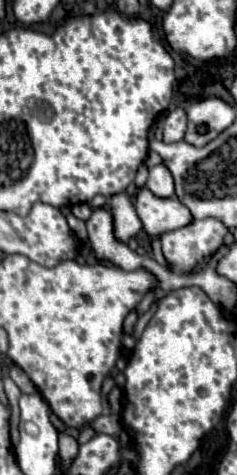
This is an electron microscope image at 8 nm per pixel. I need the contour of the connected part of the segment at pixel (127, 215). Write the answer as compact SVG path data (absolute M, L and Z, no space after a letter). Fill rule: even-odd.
M126 193L114 195L110 201L110 209L114 217L114 233L120 241L126 243L130 237L134 237L142 229L142 223L134 211L132 199Z

